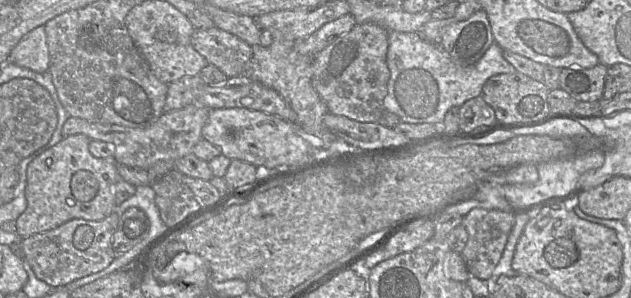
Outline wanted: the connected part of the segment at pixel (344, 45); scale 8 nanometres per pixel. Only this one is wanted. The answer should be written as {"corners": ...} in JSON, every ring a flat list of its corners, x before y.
{"corners":[[356,24,349,32,339,36,313,57,312,85,334,115,344,116,362,123,379,123,385,110,383,100,387,95,390,72,386,62,388,32,374,24]]}

